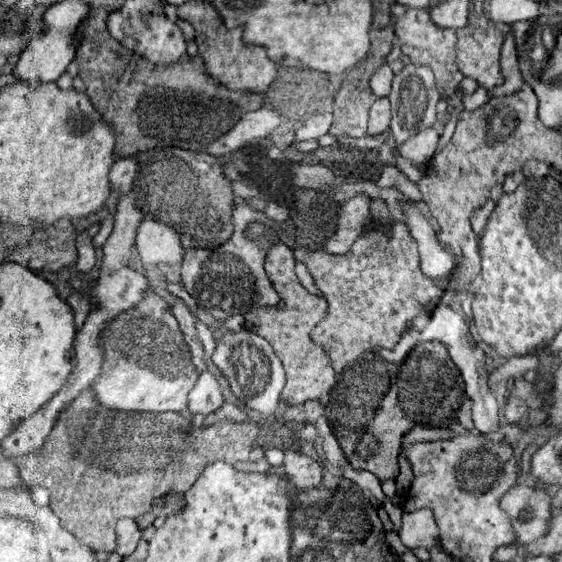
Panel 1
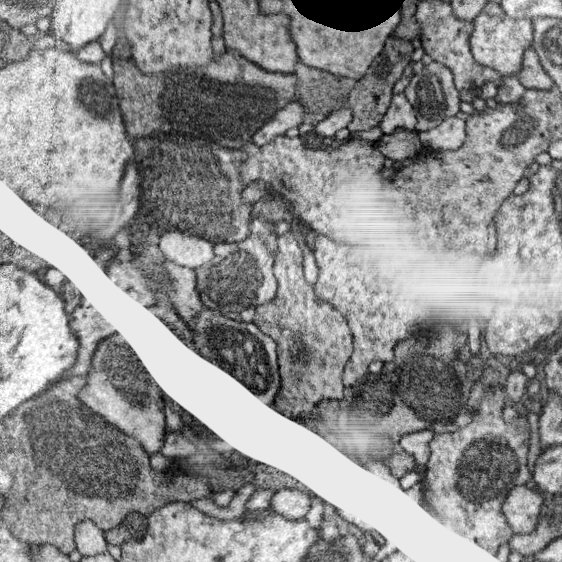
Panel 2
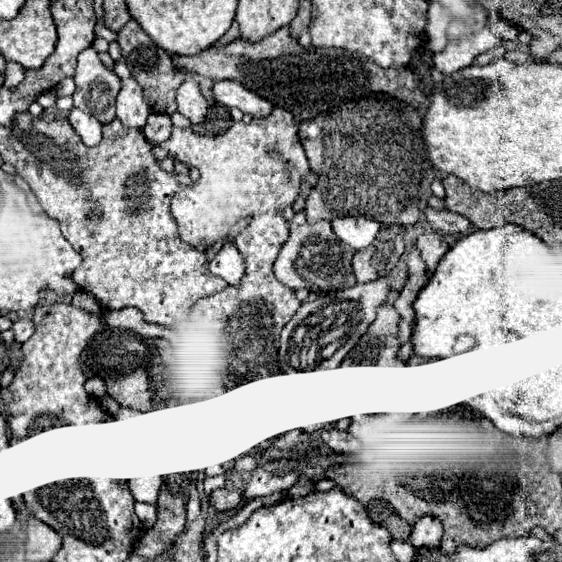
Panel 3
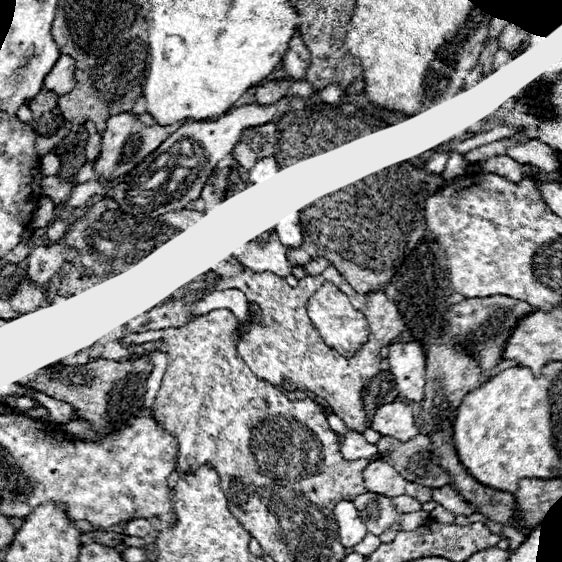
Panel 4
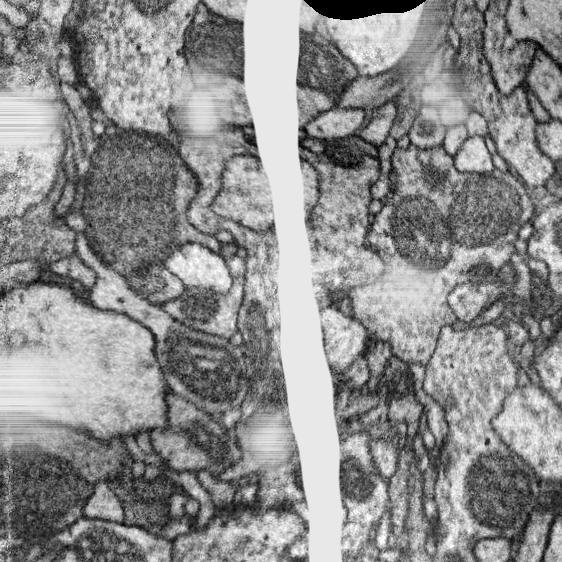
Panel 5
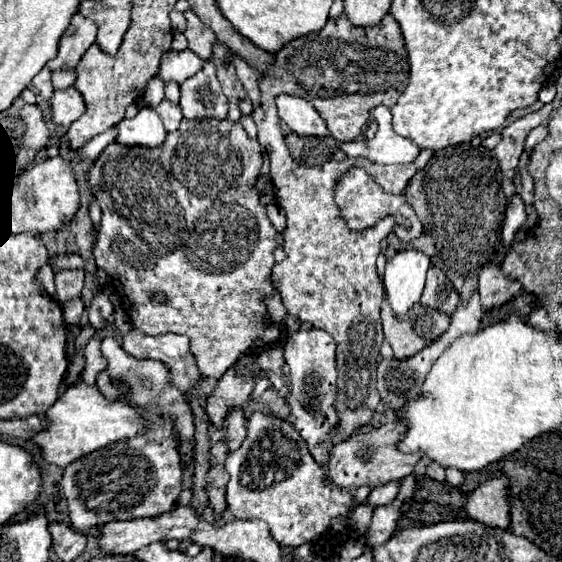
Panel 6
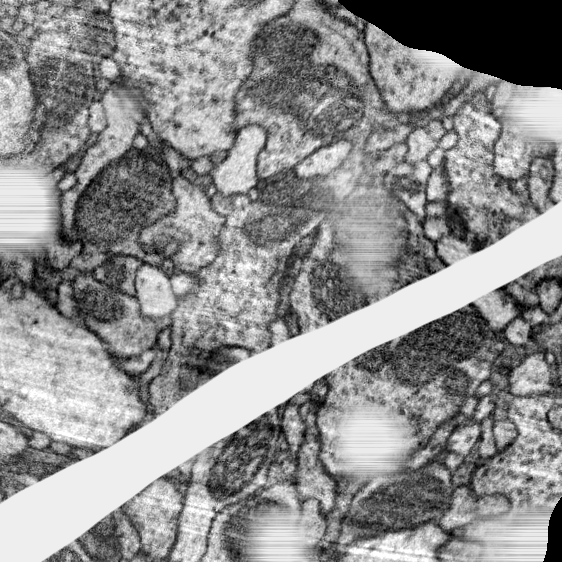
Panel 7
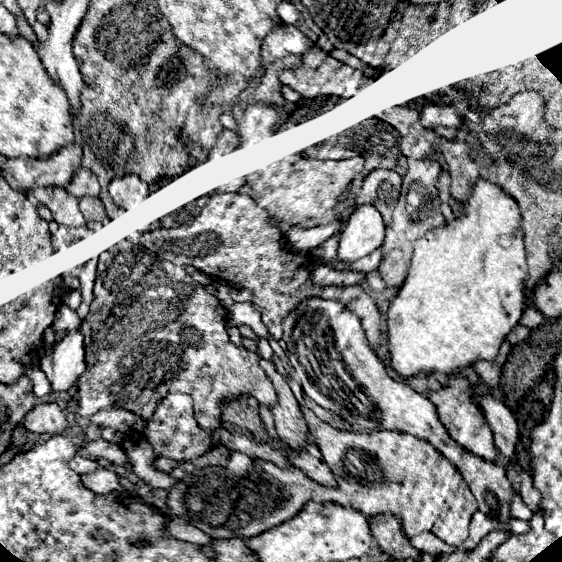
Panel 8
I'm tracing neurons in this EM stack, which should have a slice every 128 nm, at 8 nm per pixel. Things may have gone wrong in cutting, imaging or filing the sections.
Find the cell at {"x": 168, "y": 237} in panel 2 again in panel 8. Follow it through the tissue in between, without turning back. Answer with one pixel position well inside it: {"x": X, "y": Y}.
{"x": 363, "y": 232}

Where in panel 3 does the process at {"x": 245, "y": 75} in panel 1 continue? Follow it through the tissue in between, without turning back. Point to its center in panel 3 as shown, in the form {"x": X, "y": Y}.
{"x": 265, "y": 5}

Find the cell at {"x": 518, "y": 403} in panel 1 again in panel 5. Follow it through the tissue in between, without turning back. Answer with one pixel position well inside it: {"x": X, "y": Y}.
{"x": 519, "y": 336}

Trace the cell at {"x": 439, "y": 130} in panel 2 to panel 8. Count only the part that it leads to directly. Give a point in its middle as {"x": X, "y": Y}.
{"x": 62, "y": 359}

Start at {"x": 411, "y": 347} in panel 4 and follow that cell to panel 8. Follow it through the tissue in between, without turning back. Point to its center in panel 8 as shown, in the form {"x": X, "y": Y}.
{"x": 131, "y": 197}

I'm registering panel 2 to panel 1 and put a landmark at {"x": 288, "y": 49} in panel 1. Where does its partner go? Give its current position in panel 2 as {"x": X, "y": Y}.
{"x": 306, "y": 50}

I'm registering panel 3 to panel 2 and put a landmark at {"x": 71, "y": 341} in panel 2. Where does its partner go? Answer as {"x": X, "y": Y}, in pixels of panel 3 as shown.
{"x": 435, "y": 305}

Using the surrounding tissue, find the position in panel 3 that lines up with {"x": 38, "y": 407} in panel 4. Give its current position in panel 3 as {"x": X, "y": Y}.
{"x": 142, "y": 487}

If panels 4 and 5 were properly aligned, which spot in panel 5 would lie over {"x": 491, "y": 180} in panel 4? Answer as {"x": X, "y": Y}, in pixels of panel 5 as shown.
{"x": 92, "y": 68}

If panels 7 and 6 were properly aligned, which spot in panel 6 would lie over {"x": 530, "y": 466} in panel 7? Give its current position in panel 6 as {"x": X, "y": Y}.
{"x": 16, "y": 298}

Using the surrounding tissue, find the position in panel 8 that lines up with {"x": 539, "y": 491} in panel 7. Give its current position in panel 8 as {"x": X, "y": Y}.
{"x": 78, "y": 544}

